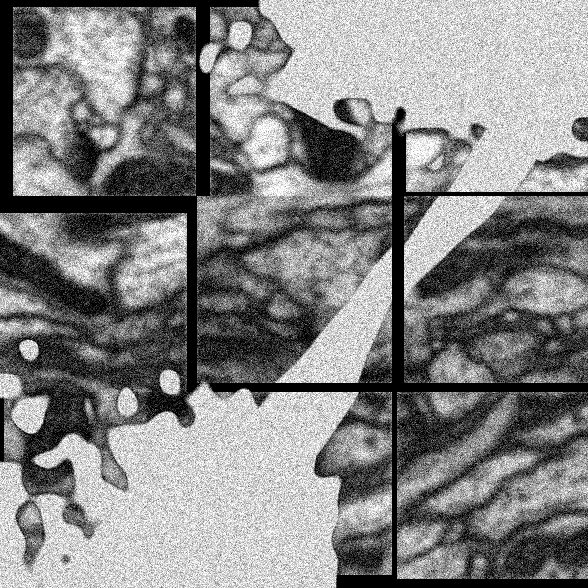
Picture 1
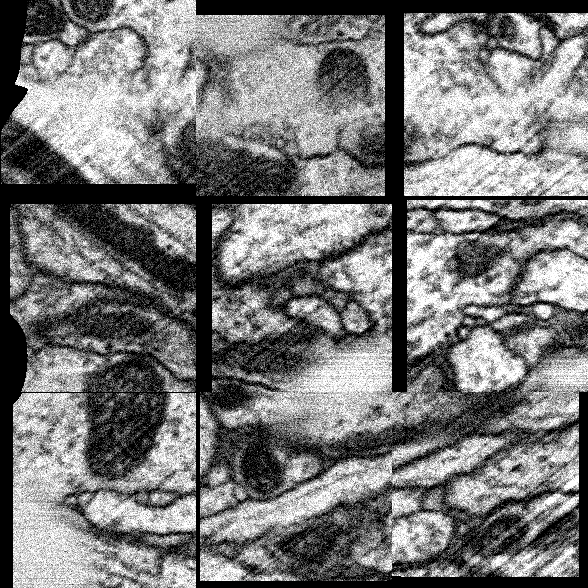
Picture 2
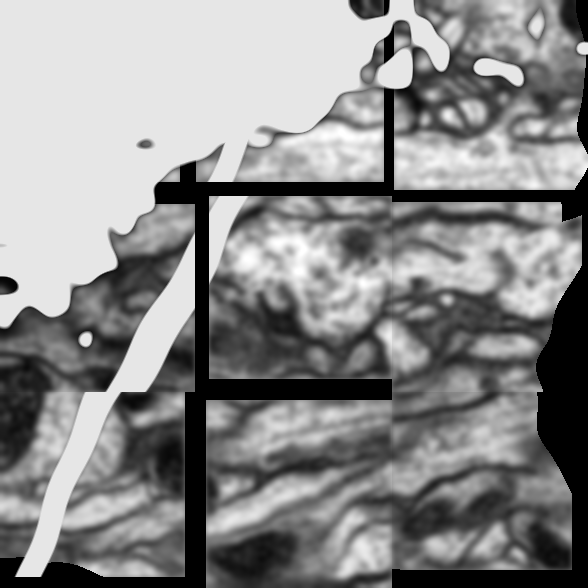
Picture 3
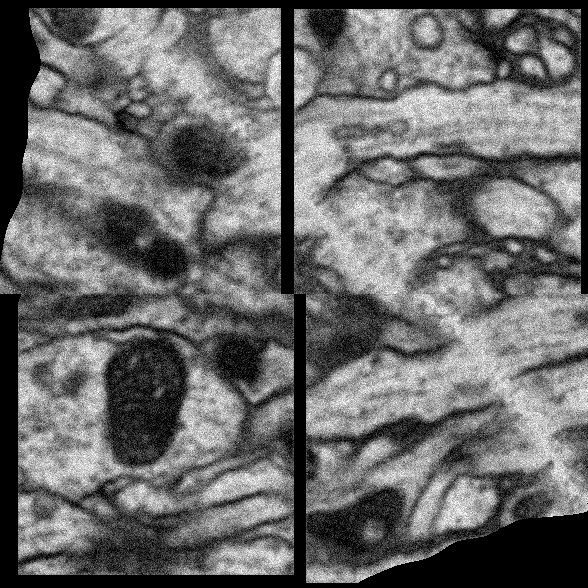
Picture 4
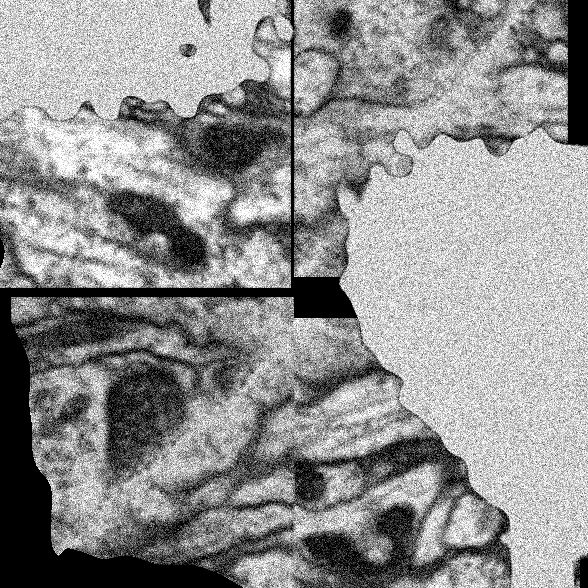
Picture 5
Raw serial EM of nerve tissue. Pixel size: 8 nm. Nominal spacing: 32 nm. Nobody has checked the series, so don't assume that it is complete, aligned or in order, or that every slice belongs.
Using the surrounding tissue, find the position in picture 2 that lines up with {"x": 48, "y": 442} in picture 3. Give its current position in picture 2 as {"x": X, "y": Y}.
{"x": 166, "y": 454}

